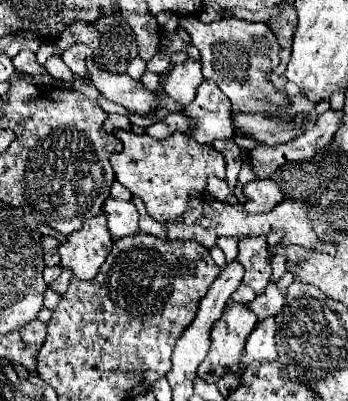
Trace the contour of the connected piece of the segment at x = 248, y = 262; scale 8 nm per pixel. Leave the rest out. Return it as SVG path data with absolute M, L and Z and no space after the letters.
M273 231L263 237L243 237L239 239L239 255L237 261L245 267L243 283L255 291L255 295L263 293L271 277L269 265L269 247L281 243L283 233Z

